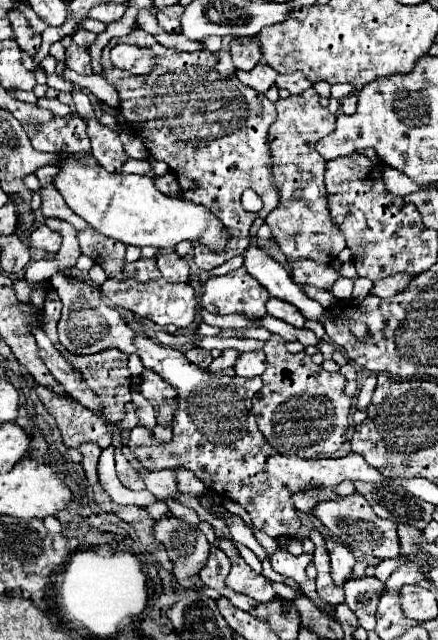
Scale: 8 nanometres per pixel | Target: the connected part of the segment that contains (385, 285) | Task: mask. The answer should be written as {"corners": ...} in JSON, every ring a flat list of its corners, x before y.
{"corners":[[398,274,398,276,390,276,386,280,376,280,372,284,370,294,378,296,378,298,394,298,398,292,402,292,402,288,408,288,408,284,414,280,414,276,406,276,406,274]]}

